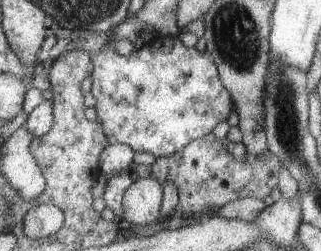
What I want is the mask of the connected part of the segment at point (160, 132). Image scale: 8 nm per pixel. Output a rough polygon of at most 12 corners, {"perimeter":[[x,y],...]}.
{"perimeter":[[205,51],[92,54],[109,144],[175,155],[232,115]]}

